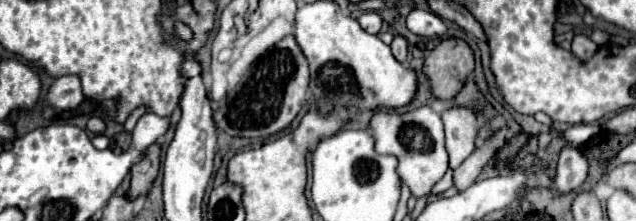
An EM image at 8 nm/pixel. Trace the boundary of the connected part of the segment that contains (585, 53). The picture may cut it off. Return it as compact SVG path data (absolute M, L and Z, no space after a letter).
M579 34L579 36L573 38L573 48L571 48L571 52L573 52L577 58L581 58L581 62L587 62L587 60L597 52L597 44L591 42L587 36Z

